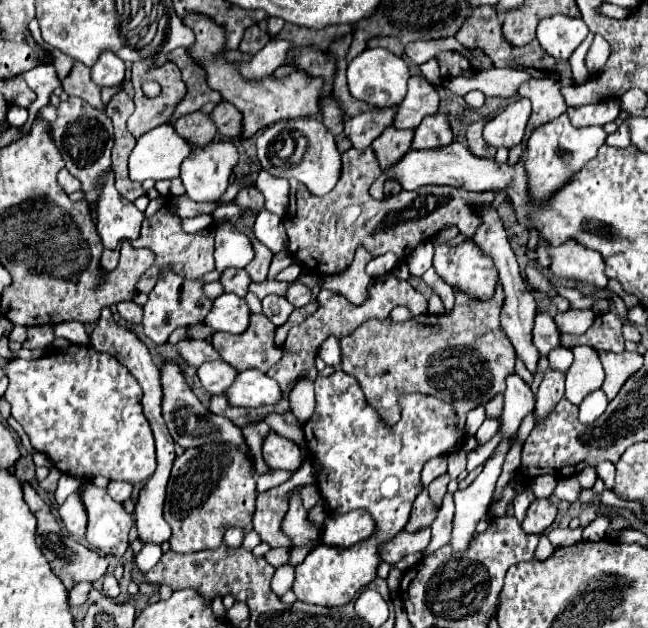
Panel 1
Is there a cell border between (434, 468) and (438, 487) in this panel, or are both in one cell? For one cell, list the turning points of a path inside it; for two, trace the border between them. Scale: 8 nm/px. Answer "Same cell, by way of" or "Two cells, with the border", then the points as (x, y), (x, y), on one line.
Two cells, with the border (426, 488), (427, 486), (429, 486), (429, 484), (431, 484), (433, 480), (435, 480), (435, 478), (439, 478), (439, 476), (444, 476), (447, 473)

